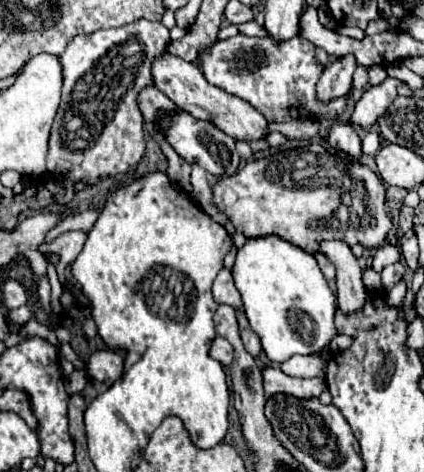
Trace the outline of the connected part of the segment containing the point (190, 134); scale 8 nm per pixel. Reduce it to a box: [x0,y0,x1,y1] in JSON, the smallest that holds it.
[156,109,238,177]

